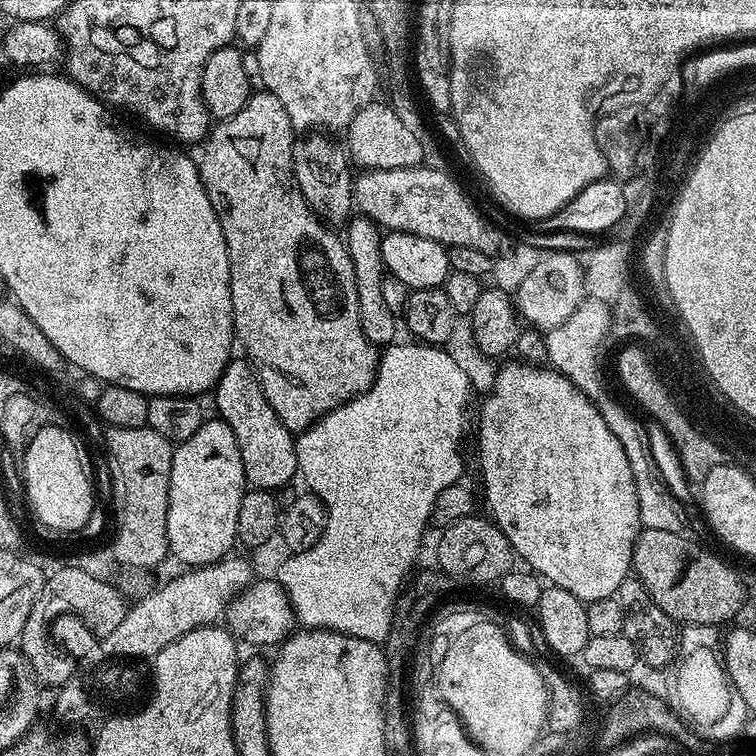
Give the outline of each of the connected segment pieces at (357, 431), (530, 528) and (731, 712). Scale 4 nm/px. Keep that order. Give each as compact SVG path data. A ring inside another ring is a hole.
M393 342L380 352L380 365L376 368L374 382L361 396L339 404L295 437L296 471L299 479L301 481L304 479L304 484L308 487L305 489L324 503L328 517L322 538L318 538L318 542L314 542L310 550L291 553L274 574L276 583L284 587L284 592L292 604L292 613L305 629L328 628L332 632L350 634L354 638L362 638L375 644L387 641L388 631L392 629L392 607L396 605L396 597L400 595L409 579L408 571L411 570L412 563L420 552L424 531L430 528L434 502L438 502L438 494L442 494L446 486L461 483L464 456L460 453L460 447L464 444L464 427L468 424L468 403L472 400L472 384L468 381L463 366L447 352L449 350L447 347L423 342L400 343Z
M523 362L508 364L496 376L484 405L480 408L480 472L484 475L484 496L488 499L491 519L504 531L512 544L512 551L517 557L525 560L527 567L543 578L549 585L570 590L582 601L597 600L615 596L618 586L629 579L632 572L632 551L636 537L642 531L638 494L634 486L634 474L630 470L630 462L626 462L626 450L622 450L622 442L606 426L606 418L593 404L586 394L575 388L565 376L551 366L533 366Z
M690 624L679 633L672 692L676 695L675 707L693 729L705 728L713 740L725 742L731 736L739 737L743 733L750 713L722 663L722 648L718 636L716 640L716 632L715 627L706 624Z

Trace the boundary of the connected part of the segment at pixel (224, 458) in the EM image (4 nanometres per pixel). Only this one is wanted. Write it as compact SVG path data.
M208 418L205 419L204 425L199 428L199 430L193 434L192 437L186 438L186 442L175 445L174 451L172 453L172 461L170 462L170 494L168 495L168 509L166 510L166 534L168 535L168 550L173 557L177 556L178 559L184 563L184 566L191 566L192 568L200 568L206 564L214 564L228 556L229 553L233 551L232 544L237 543L236 531L238 530L238 506L242 506L242 498L244 497L246 491L246 481L244 478L244 467L242 466L242 454L238 450L238 438L234 438L234 430L230 430L230 426L226 426L226 422L219 418Z

